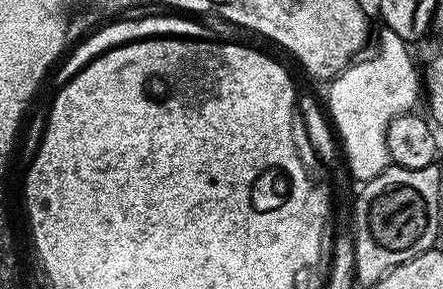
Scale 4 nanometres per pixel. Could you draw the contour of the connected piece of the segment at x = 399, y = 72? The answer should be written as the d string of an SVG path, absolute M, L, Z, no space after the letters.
M381 29L380 39L376 42L376 55L368 58L364 63L353 65L343 76L331 79L333 90L328 94L328 110L332 113L332 122L336 125L335 133L340 133L342 154L348 157L348 170L357 178L357 183L369 182L374 176L381 174L390 164L388 149L386 148L386 132L390 120L409 113L416 102L416 97L422 94L422 78L418 73L418 66L412 63L408 55L409 47L392 30Z

